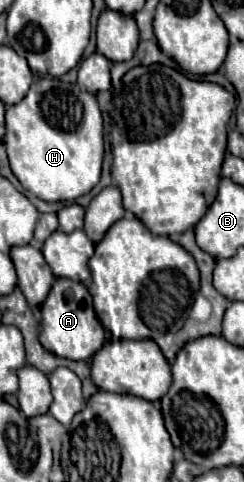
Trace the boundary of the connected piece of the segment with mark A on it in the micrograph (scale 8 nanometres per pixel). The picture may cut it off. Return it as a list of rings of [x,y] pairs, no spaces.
[[[57,278],[51,286],[51,292],[41,308],[41,332],[39,342],[45,350],[55,356],[69,360],[89,360],[105,342],[105,330],[97,322],[93,312],[93,302],[89,290],[81,282],[69,278]]]

